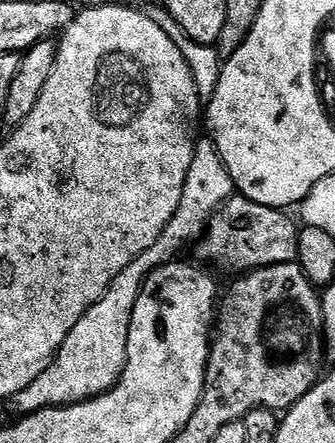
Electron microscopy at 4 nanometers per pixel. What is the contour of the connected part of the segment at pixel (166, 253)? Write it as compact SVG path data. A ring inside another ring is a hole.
M202 138L194 146L192 166L188 166L188 178L184 178L184 190L180 194L180 206L176 206L176 214L172 214L172 222L160 234L158 241L144 254L140 254L108 286L104 298L96 302L72 326L72 334L64 338L64 346L54 356L54 361L28 386L28 390L20 390L16 397L19 413L29 414L42 408L60 408L64 404L79 404L82 400L90 400L105 392L111 392L118 385L118 379L126 365L128 354L128 330L132 326L132 310L136 306L136 298L142 289L147 276L163 264L171 263L174 256L185 244L201 241L211 216L235 195L232 174L228 174L228 166L218 153L213 139Z

